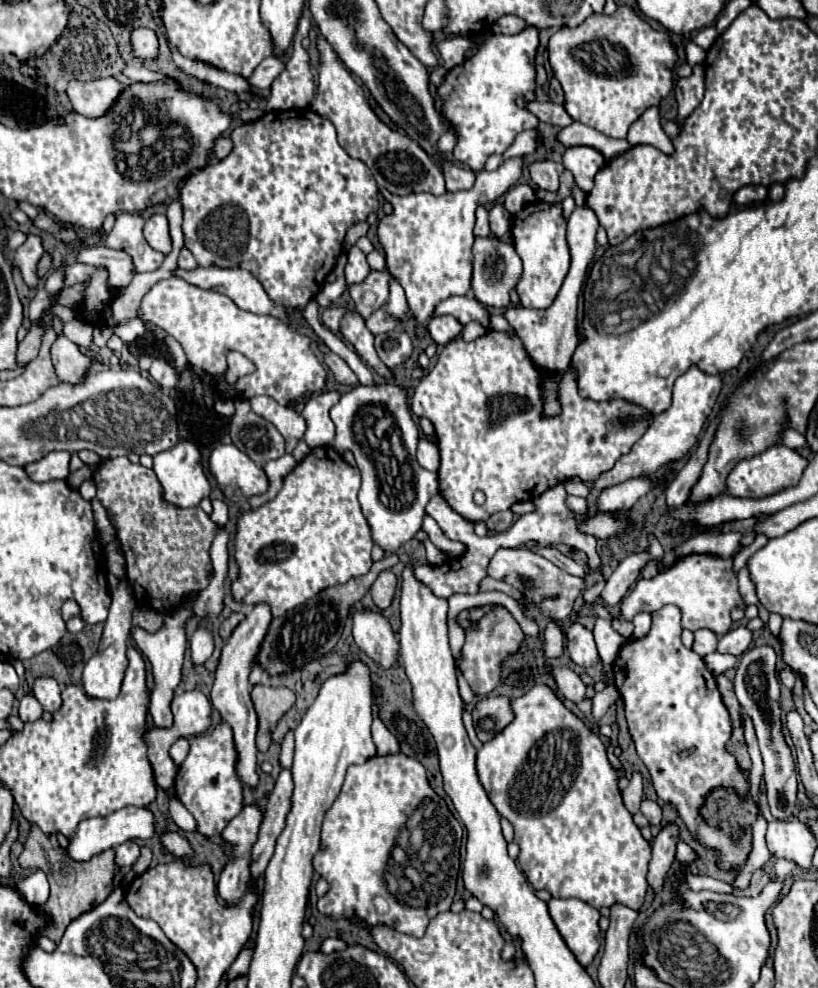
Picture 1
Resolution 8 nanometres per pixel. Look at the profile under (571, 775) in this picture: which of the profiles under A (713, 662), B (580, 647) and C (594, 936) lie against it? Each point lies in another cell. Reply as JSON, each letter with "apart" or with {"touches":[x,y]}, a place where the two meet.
{"A":"apart","B":"apart","C":{"touches":[579,899]}}

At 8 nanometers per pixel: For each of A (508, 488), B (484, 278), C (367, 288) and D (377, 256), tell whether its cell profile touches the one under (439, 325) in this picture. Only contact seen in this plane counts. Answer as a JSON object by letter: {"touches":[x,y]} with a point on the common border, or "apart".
{"A":{"touches":[451,340]},"B":"apart","C":"apart","D":"apart"}

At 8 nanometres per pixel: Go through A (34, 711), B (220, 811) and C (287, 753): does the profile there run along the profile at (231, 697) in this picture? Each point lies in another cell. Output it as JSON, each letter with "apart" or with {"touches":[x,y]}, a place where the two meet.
{"A":"apart","B":{"touches":[235,751]},"C":"apart"}

